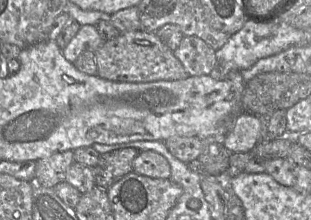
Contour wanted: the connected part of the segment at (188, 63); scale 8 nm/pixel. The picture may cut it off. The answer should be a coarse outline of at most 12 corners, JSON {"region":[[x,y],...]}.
{"region":[[184,36],[173,54],[189,76],[216,73],[216,50]]}

